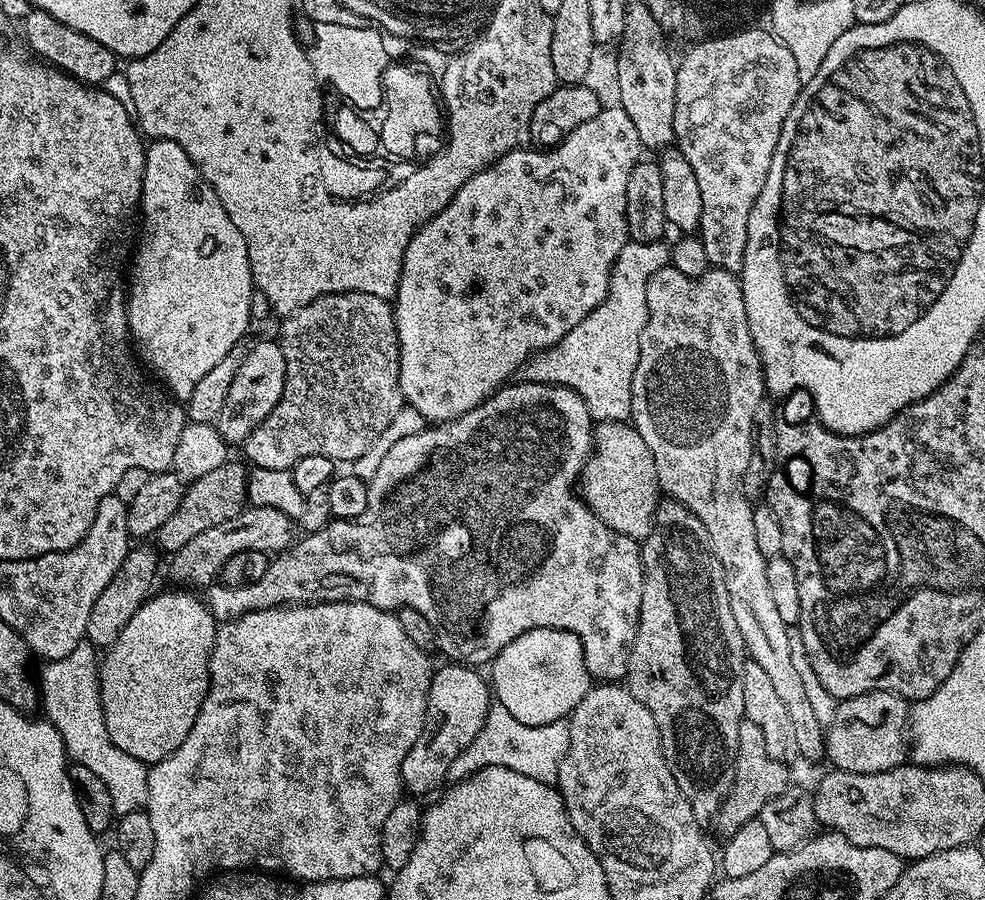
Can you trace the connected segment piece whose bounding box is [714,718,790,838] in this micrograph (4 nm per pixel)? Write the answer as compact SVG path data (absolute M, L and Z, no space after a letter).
M743 719L738 726L738 750L736 751L736 773L732 789L728 792L727 798L722 802L722 806L716 811L714 827L721 832L721 837L733 836L742 826L746 826L748 820L755 820L759 817L762 806L770 802L770 798L778 798L790 787L788 780L789 765L782 760L770 758L766 754L766 738L762 735L762 730L754 726L754 722Z

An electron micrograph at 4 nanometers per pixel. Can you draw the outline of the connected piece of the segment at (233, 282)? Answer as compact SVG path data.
M152 140L145 147L144 177L142 178L142 190L140 191L138 208L142 216L144 212L144 237L141 238L140 245L134 248L134 255L130 260L132 280L130 276L130 283L126 288L128 331L131 339L134 341L135 347L138 349L139 355L142 357L143 363L149 369L152 367L164 379L162 381L163 387L177 401L187 402L190 394L194 394L194 386L198 386L198 382L210 370L214 370L214 366L218 366L222 362L222 358L226 358L226 354L230 354L230 350L235 344L241 343L245 339L243 337L244 331L247 330L248 323L252 320L254 285L252 275L250 274L250 258L246 254L246 238L242 238L238 226L234 226L234 222L230 222L230 214L226 214L226 206L222 206L222 202L218 202L216 191L205 182L204 175L194 166L190 154L186 154L186 150L182 150L182 146L178 146L176 140Z

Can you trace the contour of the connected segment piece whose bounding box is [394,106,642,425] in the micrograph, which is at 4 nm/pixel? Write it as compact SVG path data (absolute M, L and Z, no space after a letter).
M618 106L601 107L598 114L594 114L594 118L590 118L590 122L582 122L582 126L575 128L565 140L557 144L555 148L547 150L533 150L531 147L525 146L517 148L515 152L507 152L505 156L497 156L494 163L483 168L478 174L474 174L472 178L457 190L454 198L450 198L450 202L438 214L434 214L434 218L430 218L425 224L420 225L416 229L416 233L410 238L410 242L406 248L402 270L400 271L400 281L398 282L398 290L394 297L394 311L396 313L396 333L398 334L398 346L400 347L400 389L404 395L405 405L414 410L418 410L418 414L422 414L425 422L431 422L433 425L444 424L447 420L458 418L462 414L466 414L470 410L477 408L479 404L483 404L485 400L489 400L492 393L498 388L504 387L513 379L512 376L521 371L524 365L532 359L538 352L544 351L545 348L552 348L560 343L560 340L570 331L574 330L574 326L578 326L578 322L582 322L582 318L586 318L599 306L606 298L608 287L610 286L610 274L614 262L618 258L618 254L622 254L622 246L626 246L629 242L628 227L626 226L626 182L630 182L630 170L634 170L634 166L642 158L642 145L638 138L638 129L635 128L630 114L626 114L626 110L622 110Z

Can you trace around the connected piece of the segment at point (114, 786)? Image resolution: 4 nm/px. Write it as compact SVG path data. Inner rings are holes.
M81 642L64 658L47 661L38 675L38 700L48 723L58 730L69 761L86 766L86 770L98 774L98 778L106 782L116 816L122 817L147 805L150 768L138 758L130 758L126 750L118 750L118 746L110 742L110 734L106 734L100 697L100 665L97 649L87 642Z

